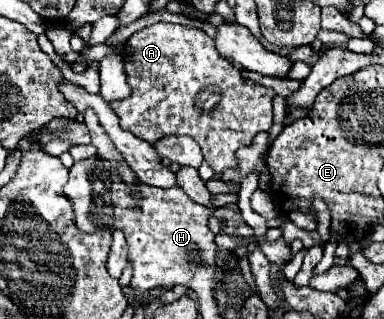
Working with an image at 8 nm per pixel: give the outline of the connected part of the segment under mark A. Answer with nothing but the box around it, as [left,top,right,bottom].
[112,22,276,174]

